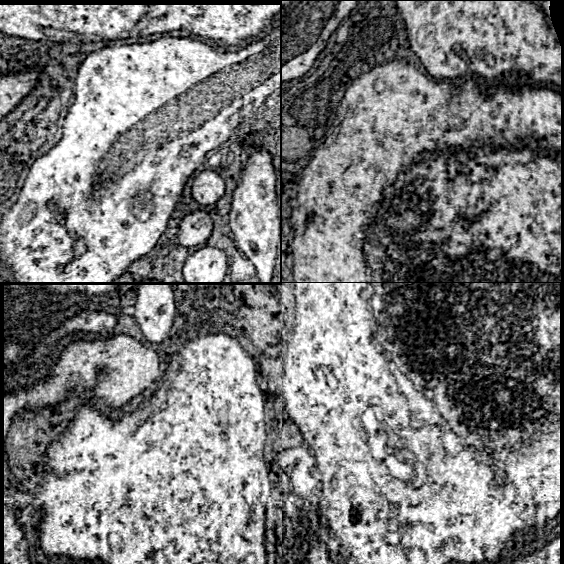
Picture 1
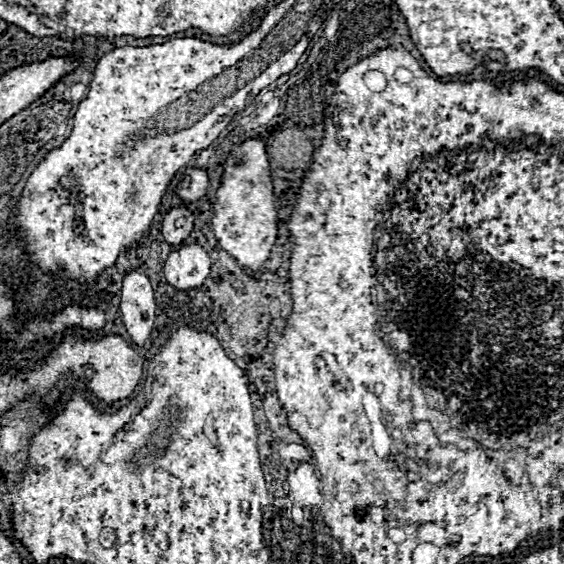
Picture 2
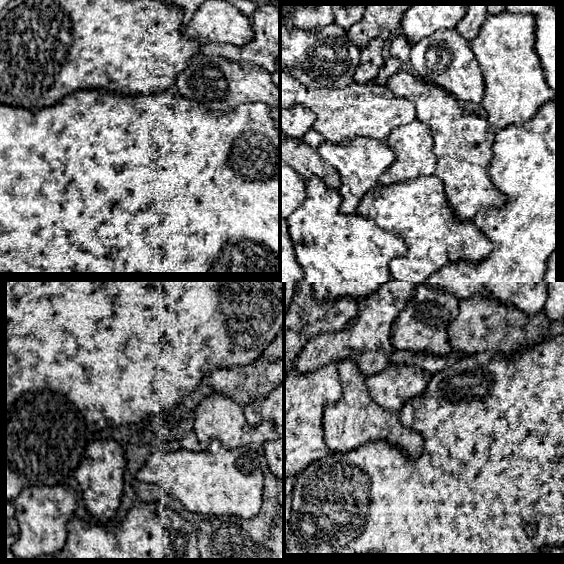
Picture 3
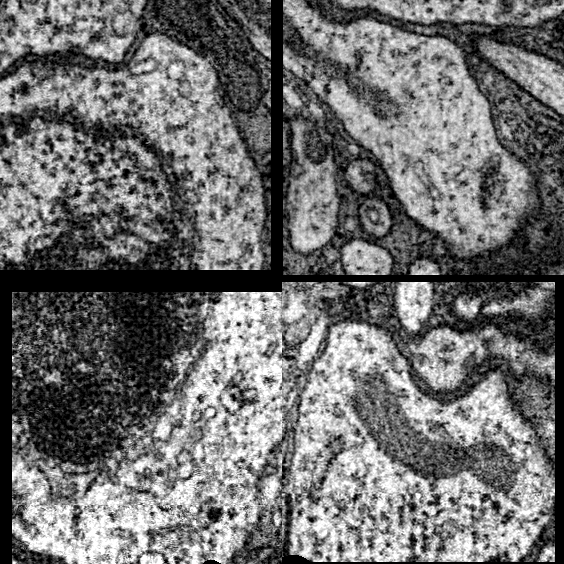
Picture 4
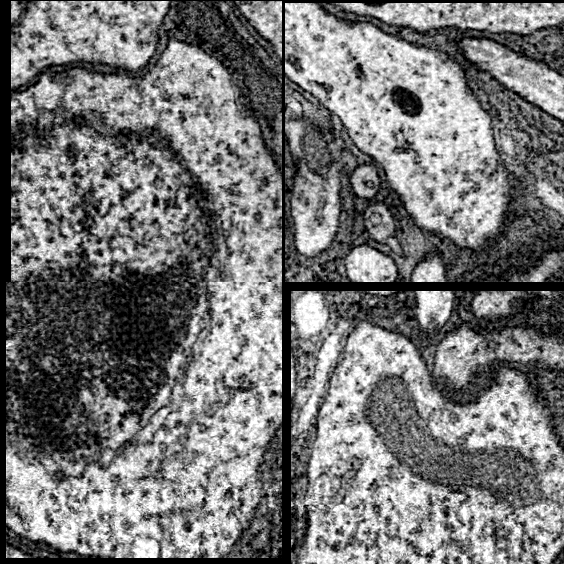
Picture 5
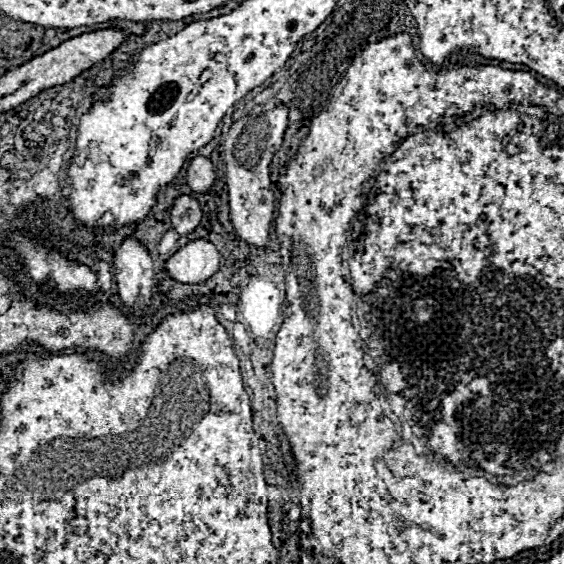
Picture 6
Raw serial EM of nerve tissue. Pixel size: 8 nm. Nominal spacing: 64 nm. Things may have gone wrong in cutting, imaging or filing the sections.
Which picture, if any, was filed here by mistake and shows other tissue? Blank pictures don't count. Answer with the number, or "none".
3

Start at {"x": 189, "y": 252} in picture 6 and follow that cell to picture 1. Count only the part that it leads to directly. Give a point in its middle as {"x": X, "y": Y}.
{"x": 206, "y": 269}

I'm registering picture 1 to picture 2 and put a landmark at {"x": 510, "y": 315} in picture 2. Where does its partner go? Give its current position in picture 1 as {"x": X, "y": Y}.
{"x": 511, "y": 319}

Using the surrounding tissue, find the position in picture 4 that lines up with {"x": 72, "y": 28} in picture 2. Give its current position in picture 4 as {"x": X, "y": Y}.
{"x": 496, "y": 21}

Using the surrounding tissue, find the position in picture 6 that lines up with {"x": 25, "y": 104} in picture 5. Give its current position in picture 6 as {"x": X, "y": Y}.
{"x": 548, "y": 104}

